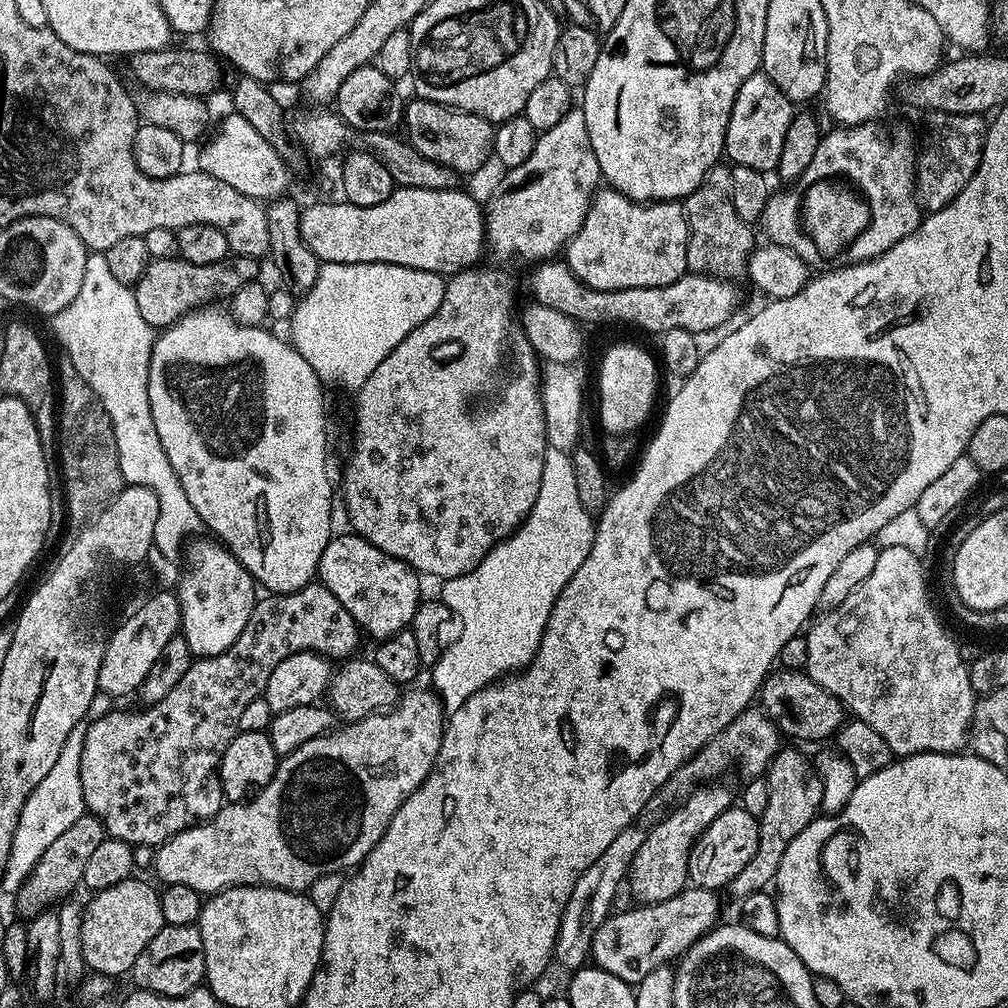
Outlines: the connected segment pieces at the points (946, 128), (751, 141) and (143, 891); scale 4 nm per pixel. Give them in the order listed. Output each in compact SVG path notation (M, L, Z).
M943 113L936 124L936 141L928 153L921 155L916 169L918 199L928 212L937 212L968 185L980 165L984 153L984 137L988 124L983 115Z
M757 70L750 78L746 78L746 82L742 82L742 90L738 90L738 98L734 98L734 110L730 114L724 139L727 159L733 165L750 166L765 174L776 170L793 115L793 101L788 100L778 86L774 86L763 70Z
M129 878L118 882L118 886L110 886L106 890L95 893L84 912L84 917L78 920L78 956L89 964L93 973L119 978L120 975L131 973L134 962L146 946L150 946L150 938L158 934L158 930L164 928L165 922L162 918L162 902L160 892L152 889L144 880Z

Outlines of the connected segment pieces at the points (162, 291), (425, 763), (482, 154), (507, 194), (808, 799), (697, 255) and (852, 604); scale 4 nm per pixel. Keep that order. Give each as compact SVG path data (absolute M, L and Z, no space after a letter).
M172 256L153 259L146 274L134 285L138 308L152 328L163 330L178 323L183 316L197 311L220 299L230 298L243 284L251 284L257 279L260 268L251 256L236 256L223 264L192 264L183 258Z
M435 691L428 692L408 692L399 697L396 707L389 708L386 712L377 712L375 716L367 716L365 720L345 723L344 728L337 727L324 736L314 738L306 742L306 746L298 746L294 754L283 757L276 765L276 773L270 783L259 789L247 802L228 802L220 809L217 816L211 820L196 824L185 832L179 832L177 836L171 836L165 844L156 848L156 858L154 861L154 873L161 880L161 885L181 884L190 886L190 890L198 890L201 894L215 894L223 892L226 888L242 888L248 885L263 885L266 888L281 888L287 892L303 893L308 890L316 879L331 872L343 873L347 870L355 869L368 857L370 850L382 838L386 826L394 818L394 814L414 794L422 785L427 776L436 767L436 759L440 753L440 747L444 741L444 729L446 727L446 713L444 704Z
M423 98L407 101L403 123L408 124L406 139L426 158L438 162L447 168L453 168L456 173L476 172L488 156L493 155L492 137L494 135L493 121L483 120L472 112L462 112L458 108L448 108L445 104L436 104Z
M574 106L550 130L539 133L534 154L522 162L522 166L507 169L504 189L486 204L486 240L500 256L508 260L532 260L543 262L559 257L569 242L582 230L586 216L592 206L592 198L602 184L598 158L590 146L590 134L586 130L586 114L583 107Z
M781 747L768 765L763 779L766 782L766 810L758 817L758 850L754 850L754 858L750 858L746 867L732 879L730 892L733 892L736 898L763 892L775 881L778 866L782 866L782 854L786 854L786 846L790 846L790 842L794 842L794 838L798 838L798 834L802 834L802 830L806 830L809 822L816 819L821 811L821 781L814 775L810 760L798 749Z
M718 162L704 176L703 182L683 201L684 213L688 219L688 269L694 274L719 276L721 280L735 281L736 276L743 277L748 266L748 256L757 247L758 239L752 231L753 225L738 218L738 210L734 210L732 197L732 168L727 163Z
M900 546L881 547L878 554L878 563L874 565L870 578L866 578L866 582L862 582L862 586L858 586L858 590L854 590L854 594L850 594L850 598L846 598L846 602L842 602L836 608L827 609L823 613L824 617L820 621L817 619L807 629L807 632L809 631L808 665L806 665L808 677L830 694L834 694L834 698L838 698L843 702L845 709L855 719L866 722L866 726L874 726L874 730L878 730L878 734L882 734L882 738L886 738L890 750L897 757L913 756L919 752L963 753L970 740L972 715L976 709L978 699L977 693L972 691L972 683L968 677L969 665L966 660L964 664L964 656L960 653L959 646L952 641L951 634L940 625L940 620L936 617L931 602L928 601L928 584L924 581L924 568L920 565L920 562L922 560L919 555L911 553L910 550L903 549Z

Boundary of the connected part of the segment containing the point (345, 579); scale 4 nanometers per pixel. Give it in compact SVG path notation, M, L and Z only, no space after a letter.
M355 534L333 535L320 559L319 583L325 584L342 602L350 616L358 622L361 633L373 636L373 641L389 640L411 625L416 608L422 603L420 580L416 569L406 562L378 550L369 540Z

